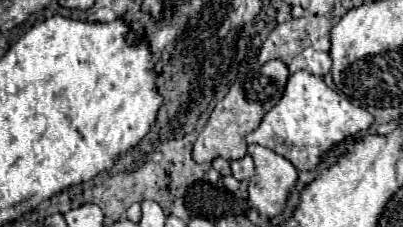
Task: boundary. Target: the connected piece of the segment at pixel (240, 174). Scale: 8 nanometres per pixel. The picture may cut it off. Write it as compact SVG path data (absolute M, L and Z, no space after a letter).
M250 154L232 162L232 176L236 180L250 180L254 176L254 162L252 162Z

